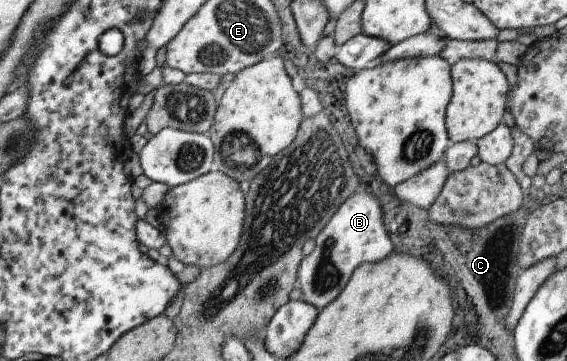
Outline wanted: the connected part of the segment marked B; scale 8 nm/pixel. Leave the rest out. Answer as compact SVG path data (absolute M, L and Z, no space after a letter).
M356 190L337 211L315 240L315 246L308 255L301 258L297 268L296 286L301 290L300 299L321 310L332 302L349 281L351 272L359 264L373 264L385 260L392 253L389 241L381 222L381 204L377 196Z

